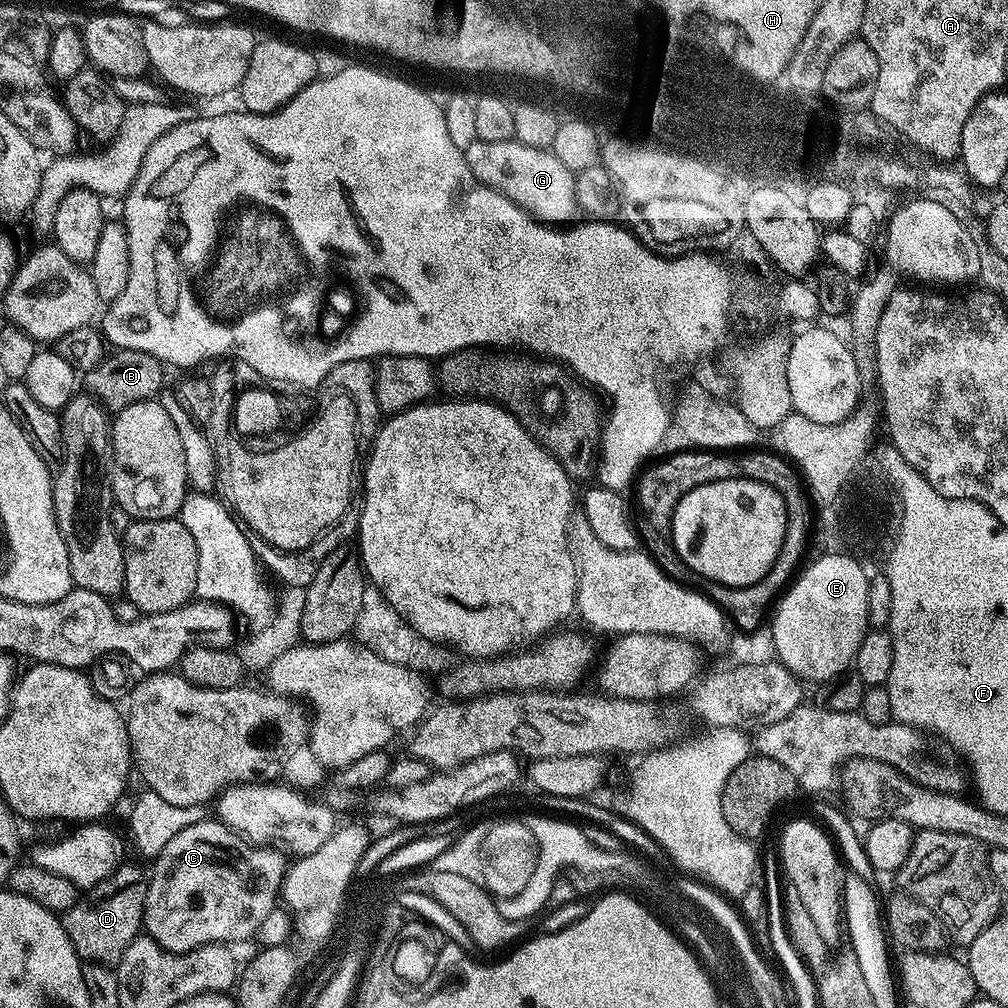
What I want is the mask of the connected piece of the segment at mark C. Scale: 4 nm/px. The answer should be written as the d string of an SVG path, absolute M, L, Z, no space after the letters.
M207 818L195 824L187 826L184 830L178 831L178 834L171 838L170 842L163 846L161 852L154 858L156 864L150 868L150 879L148 881L148 893L146 894L146 902L144 903L144 926L143 931L154 938L154 942L158 942L158 946L162 946L171 952L189 952L203 944L226 944L235 945L235 940L249 940L255 937L258 926L262 920L277 907L280 885L284 882L284 874L286 871L286 856L283 852L277 852L274 848L261 848L257 845L250 844L243 840L236 832L230 831L221 820L215 818Z

